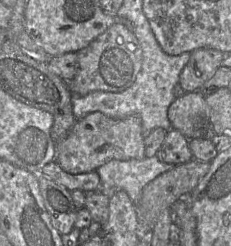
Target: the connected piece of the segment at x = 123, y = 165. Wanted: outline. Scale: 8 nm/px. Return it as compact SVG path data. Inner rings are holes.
M157 156L126 161L112 160L100 166L96 172L100 176L100 191L111 194L124 190L137 205L143 188L156 177L173 169L176 165L165 163Z

